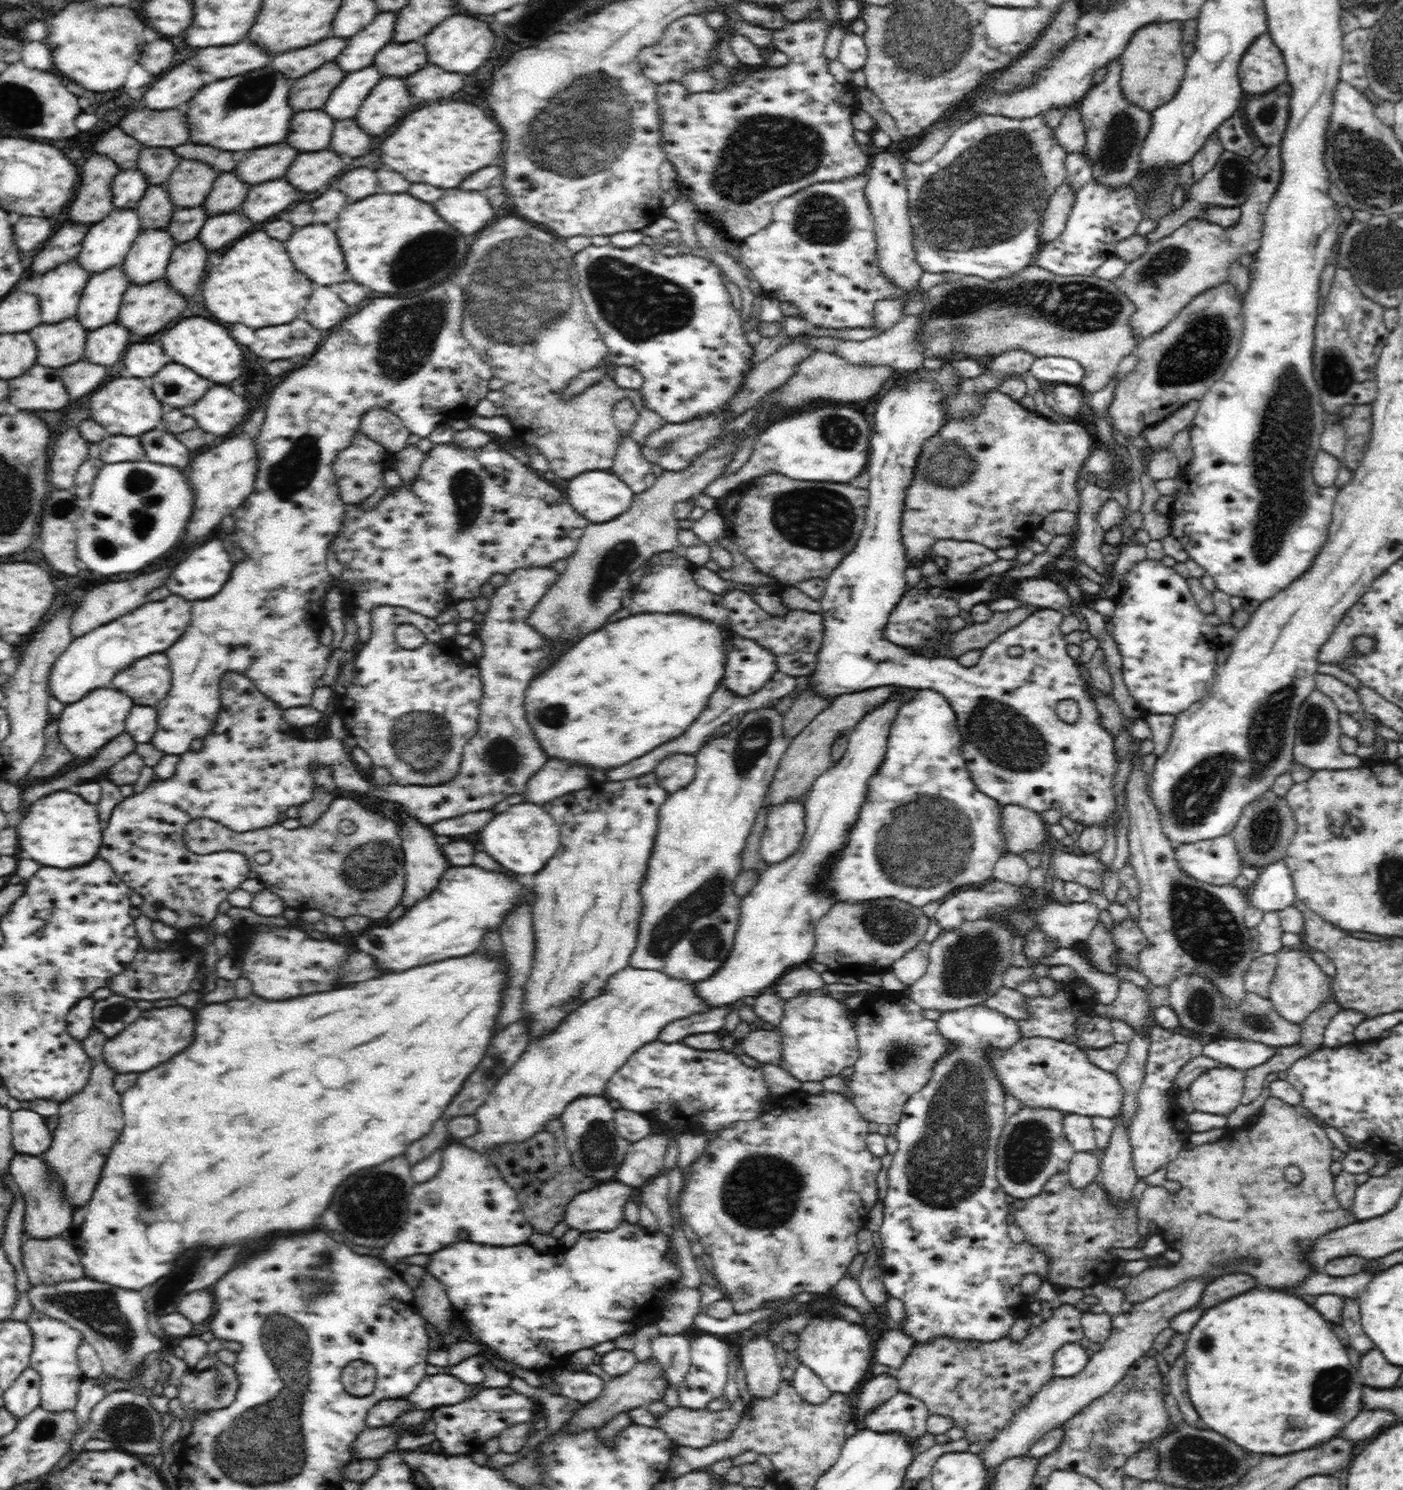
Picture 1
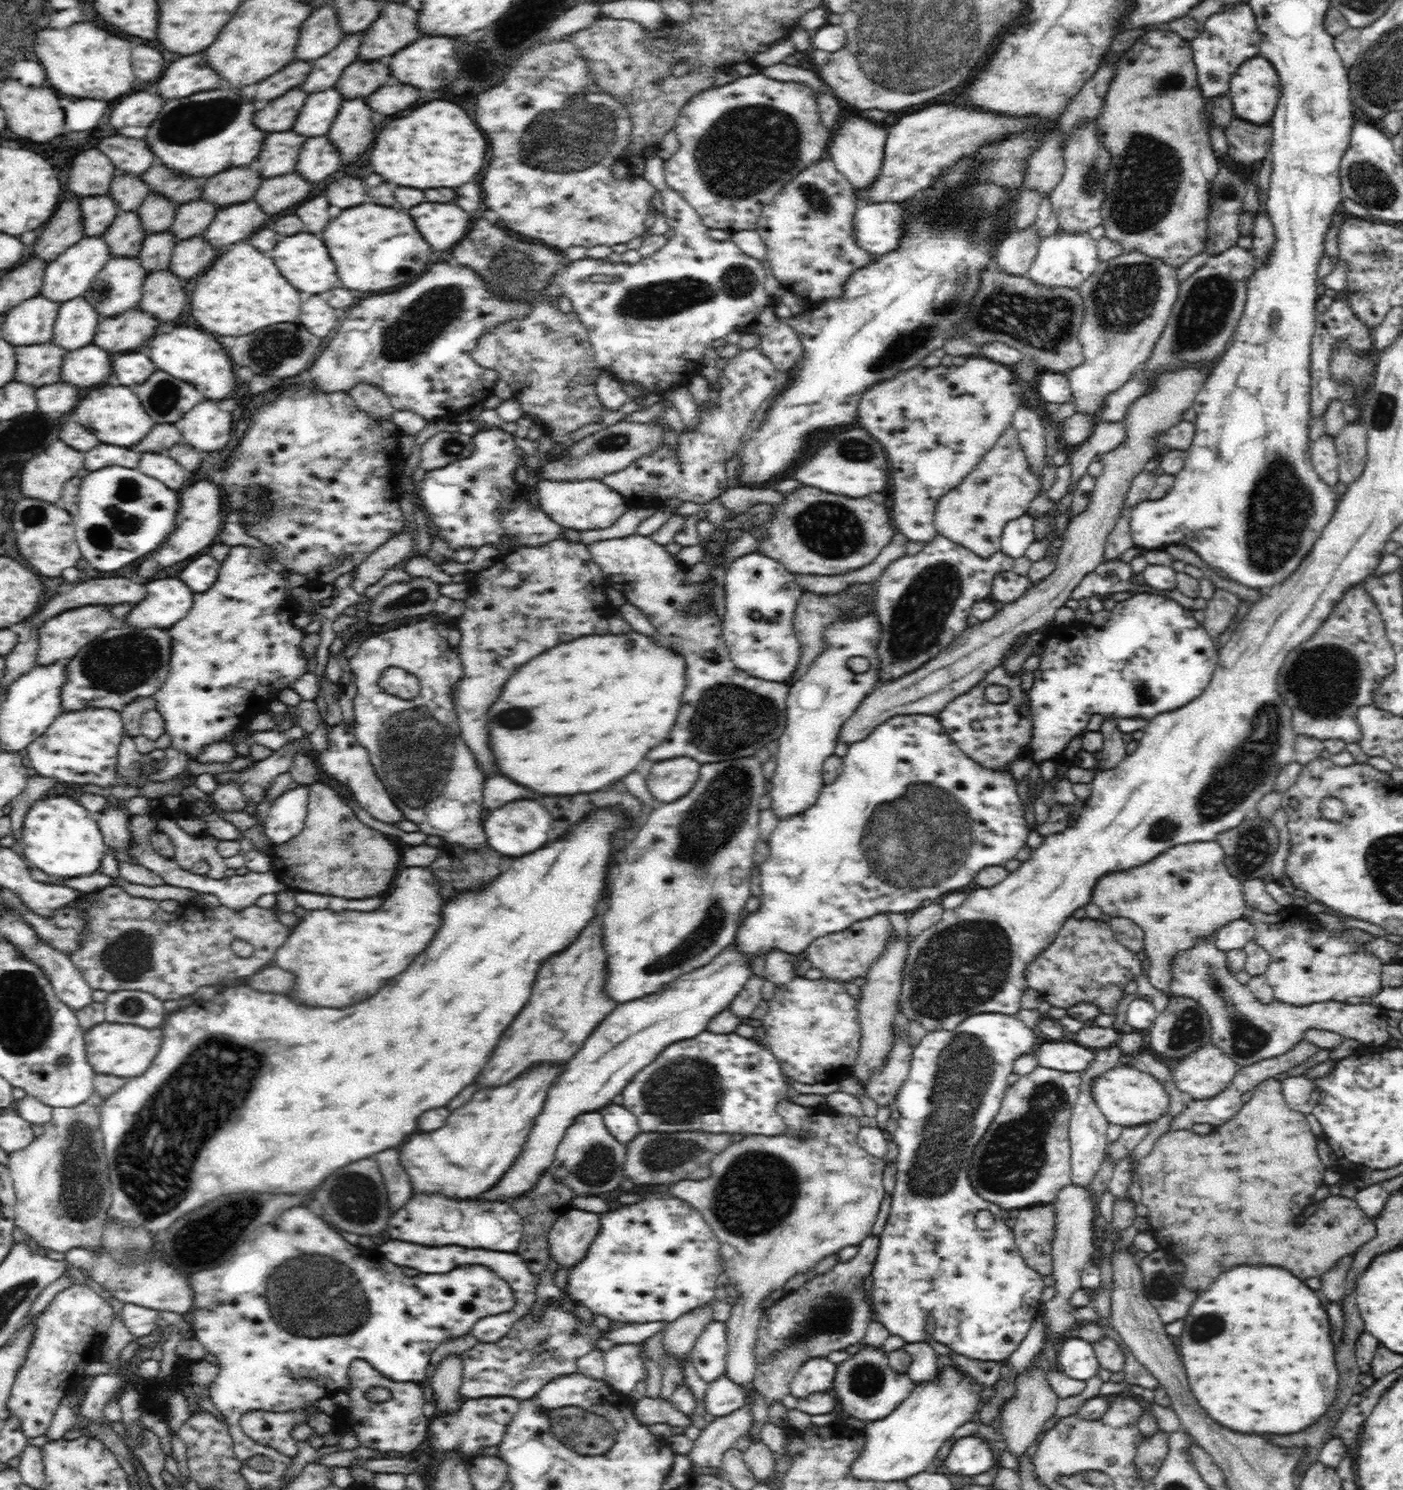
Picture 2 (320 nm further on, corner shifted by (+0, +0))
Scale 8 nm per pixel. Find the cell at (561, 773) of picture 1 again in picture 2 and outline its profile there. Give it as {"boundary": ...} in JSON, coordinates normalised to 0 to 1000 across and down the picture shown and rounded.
{"boundary":[[[348,521],[344,529],[344,542],[352,544],[359,541],[361,538],[371,537],[371,536],[383,536],[383,533],[375,530],[373,528],[366,526],[359,521]]]}

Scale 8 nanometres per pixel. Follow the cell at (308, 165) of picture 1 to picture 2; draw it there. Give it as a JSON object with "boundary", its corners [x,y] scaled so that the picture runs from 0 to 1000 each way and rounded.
{"boundary":[[[204,117],[200,119],[188,121],[181,132],[181,136],[184,136],[190,144],[198,144],[215,136],[222,129],[222,126],[224,123],[220,123],[212,117]]]}

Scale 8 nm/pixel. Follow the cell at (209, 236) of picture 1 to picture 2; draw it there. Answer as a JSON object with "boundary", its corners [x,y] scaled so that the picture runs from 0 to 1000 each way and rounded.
{"boundary":[[[144,158],[127,162],[120,176],[121,183],[134,189],[148,180],[155,168]]]}

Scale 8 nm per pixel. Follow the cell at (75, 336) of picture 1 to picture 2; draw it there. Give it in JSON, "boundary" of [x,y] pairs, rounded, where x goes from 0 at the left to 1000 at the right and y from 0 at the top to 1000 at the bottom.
{"boundary":[[[36,229],[11,233],[10,256],[21,259],[33,259],[43,256],[46,234]]]}

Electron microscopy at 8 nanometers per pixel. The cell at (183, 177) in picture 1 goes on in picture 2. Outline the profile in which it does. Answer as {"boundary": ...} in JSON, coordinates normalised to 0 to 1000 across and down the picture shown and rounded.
{"boundary":[[[107,130],[98,140],[102,154],[105,158],[120,156],[128,138],[128,137],[121,136],[115,130]]]}

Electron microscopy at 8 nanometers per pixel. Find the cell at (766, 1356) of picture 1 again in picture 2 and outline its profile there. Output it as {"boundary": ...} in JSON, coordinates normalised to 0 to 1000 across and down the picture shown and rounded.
{"boundary":[[[517,922],[505,928],[502,937],[503,948],[510,952],[523,948],[531,942],[533,933],[522,928]]]}

